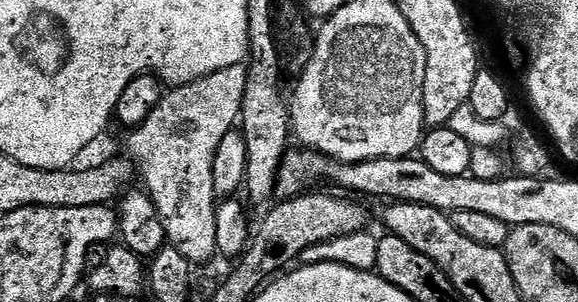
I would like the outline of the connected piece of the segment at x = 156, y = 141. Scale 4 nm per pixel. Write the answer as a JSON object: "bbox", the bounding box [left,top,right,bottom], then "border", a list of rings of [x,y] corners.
{"bbox":[127,64,247,266],"border":[[[243,64],[223,70],[190,86],[170,91],[159,101],[146,123],[130,133],[127,152],[130,163],[143,175],[142,187],[155,204],[156,216],[167,235],[166,243],[176,248],[193,266],[207,264],[217,256],[217,197],[213,186],[213,158],[221,138],[240,123],[242,99],[245,98],[247,69]]]}

